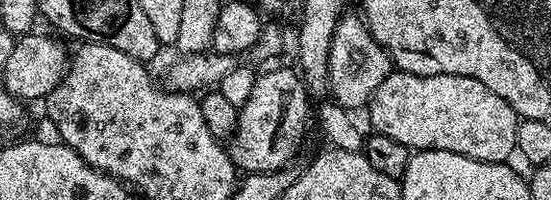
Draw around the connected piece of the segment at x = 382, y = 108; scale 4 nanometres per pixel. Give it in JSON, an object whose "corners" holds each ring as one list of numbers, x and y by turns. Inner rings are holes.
{"corners":[[391,71,376,87,370,97,370,129,380,135,388,135,388,139,396,139,396,143,404,143,411,151,424,149,443,149,449,153,459,153,468,159,476,159,484,163,501,165,515,156,518,144,518,112,508,104,496,91,488,91,484,83,477,79,468,79,464,75,412,75]]}

